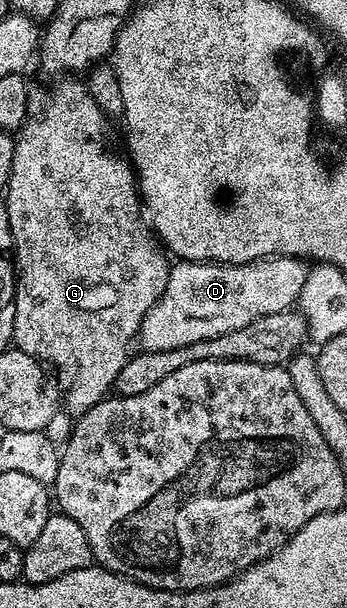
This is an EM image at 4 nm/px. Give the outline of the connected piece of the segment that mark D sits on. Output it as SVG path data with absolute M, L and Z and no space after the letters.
M261 258L258 262L225 266L218 262L176 261L171 266L165 292L141 320L137 346L149 352L185 348L225 332L237 332L261 316L290 311L305 288L309 266L301 258Z

